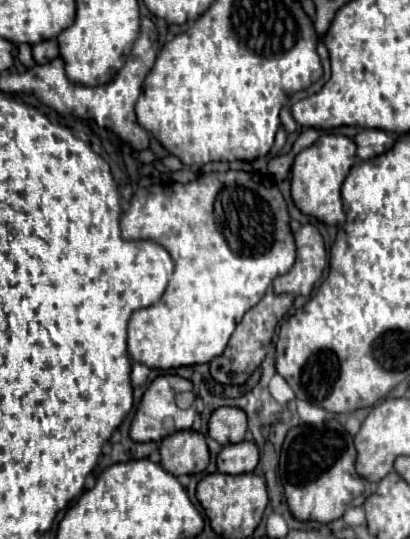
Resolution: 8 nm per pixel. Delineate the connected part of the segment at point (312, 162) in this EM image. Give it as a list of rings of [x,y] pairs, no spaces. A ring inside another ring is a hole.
[[[321,135],[311,147],[303,149],[291,165],[291,197],[297,205],[297,209],[303,215],[313,215],[327,225],[345,221],[345,213],[343,213],[343,205],[341,205],[341,185],[343,185],[343,179],[347,177],[353,161],[355,161],[355,143],[353,143],[353,139],[343,137],[343,135]]]

